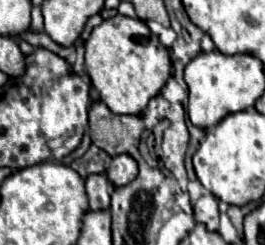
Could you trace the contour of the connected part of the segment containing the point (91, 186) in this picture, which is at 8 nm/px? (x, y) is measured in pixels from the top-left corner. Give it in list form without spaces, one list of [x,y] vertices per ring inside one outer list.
[[[90,174],[86,178],[86,196],[90,202],[90,210],[104,210],[110,206],[106,174]]]

